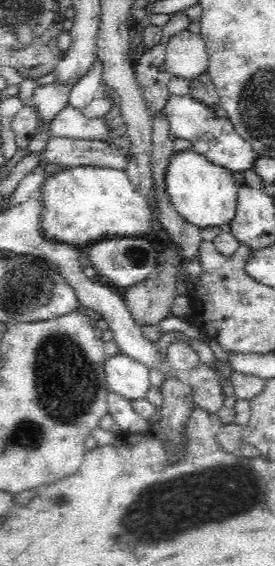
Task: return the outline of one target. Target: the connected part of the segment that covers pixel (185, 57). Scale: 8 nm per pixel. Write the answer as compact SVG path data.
M185 30L167 42L164 69L173 79L193 83L208 73L209 58L203 38Z

